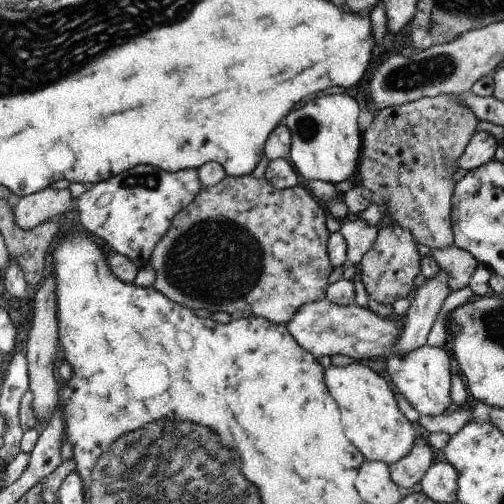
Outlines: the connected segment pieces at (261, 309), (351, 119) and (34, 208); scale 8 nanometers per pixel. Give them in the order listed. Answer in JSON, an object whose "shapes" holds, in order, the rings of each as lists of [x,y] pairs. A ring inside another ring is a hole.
{"shapes":[[[[259,172],[237,177],[227,174],[218,184],[203,188],[199,196],[175,216],[174,221],[171,222],[171,228],[156,245],[155,252],[151,254],[149,262],[156,271],[156,282],[153,284],[153,288],[167,295],[172,302],[177,302],[189,309],[200,308],[200,310],[208,310],[208,312],[213,313],[223,312],[229,314],[236,321],[248,317],[262,317],[270,322],[286,325],[304,305],[323,301],[331,286],[328,284],[328,278],[330,278],[334,268],[327,249],[330,232],[326,228],[325,208],[322,208],[319,202],[320,200],[314,199],[311,191],[303,184],[289,189],[280,189],[272,186],[271,182]]],[[[324,94],[298,110],[292,110],[282,122],[291,132],[291,149],[288,160],[302,179],[339,182],[356,172],[362,136],[358,132],[358,100],[346,94]]],[[[45,189],[22,197],[13,208],[16,222],[20,228],[30,230],[54,217],[61,217],[72,204],[70,189]]]]}

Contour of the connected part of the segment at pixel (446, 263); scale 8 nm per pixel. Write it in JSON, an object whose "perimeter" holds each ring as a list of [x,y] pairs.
{"perimeter":[[[455,244],[445,249],[431,249],[431,251],[439,268],[449,272],[451,276],[449,285],[453,291],[469,284],[478,265],[477,260],[470,253]]]}

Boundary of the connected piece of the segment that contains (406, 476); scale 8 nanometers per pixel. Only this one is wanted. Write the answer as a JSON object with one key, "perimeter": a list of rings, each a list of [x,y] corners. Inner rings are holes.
{"perimeter":[[[417,436],[414,450],[403,459],[389,465],[392,480],[400,488],[412,488],[425,477],[439,453],[428,443],[428,439]]]}

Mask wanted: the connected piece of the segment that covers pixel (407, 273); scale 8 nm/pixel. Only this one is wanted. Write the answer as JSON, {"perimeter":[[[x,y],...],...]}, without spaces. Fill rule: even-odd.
{"perimeter":[[[394,223],[379,230],[377,239],[365,253],[358,266],[362,270],[362,281],[367,294],[376,302],[392,305],[399,298],[411,298],[416,286],[414,278],[421,273],[422,256],[416,248],[417,242],[408,229],[403,229]]]}

